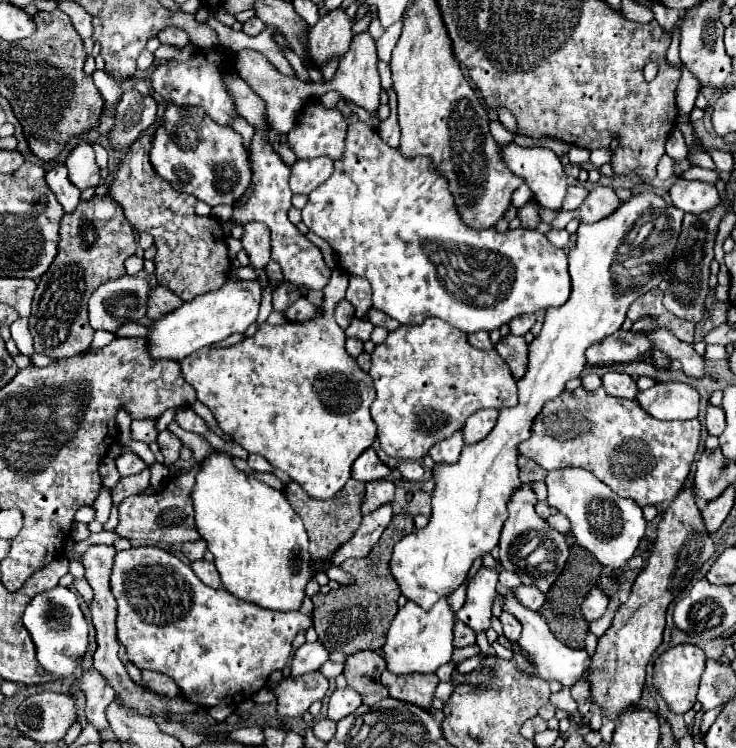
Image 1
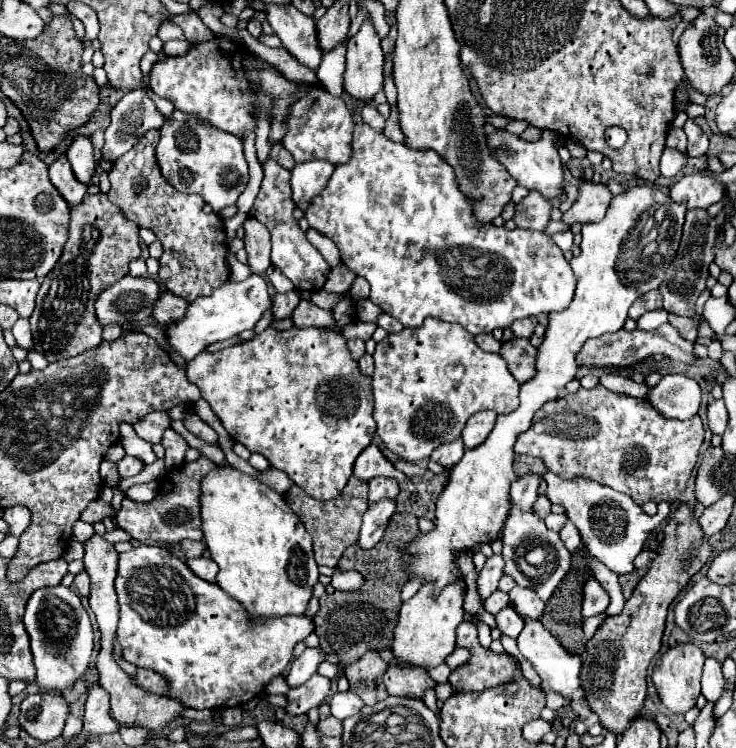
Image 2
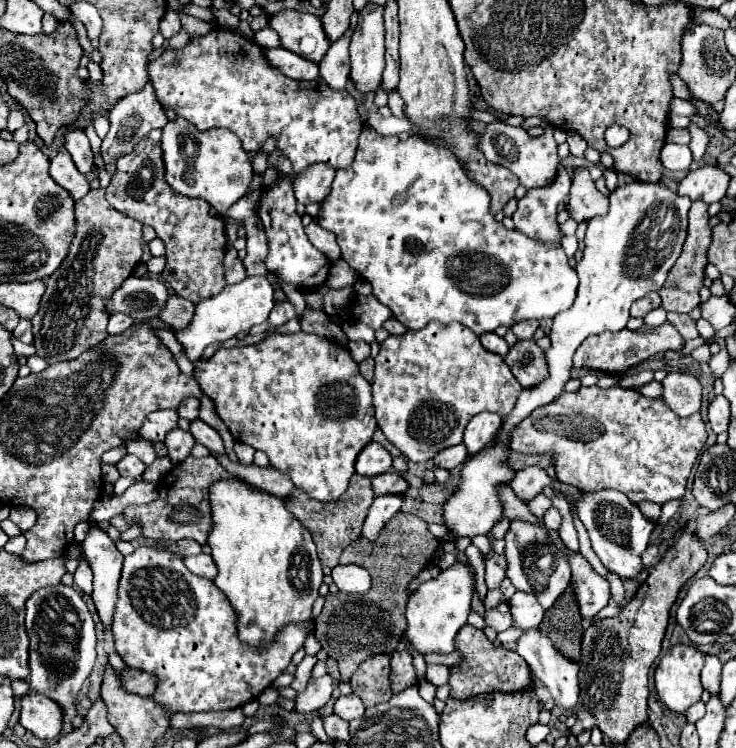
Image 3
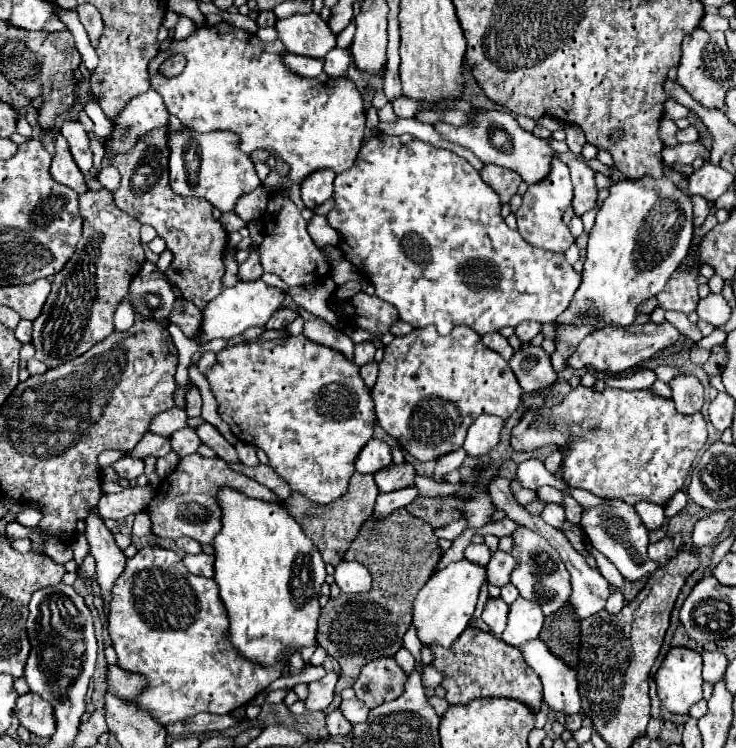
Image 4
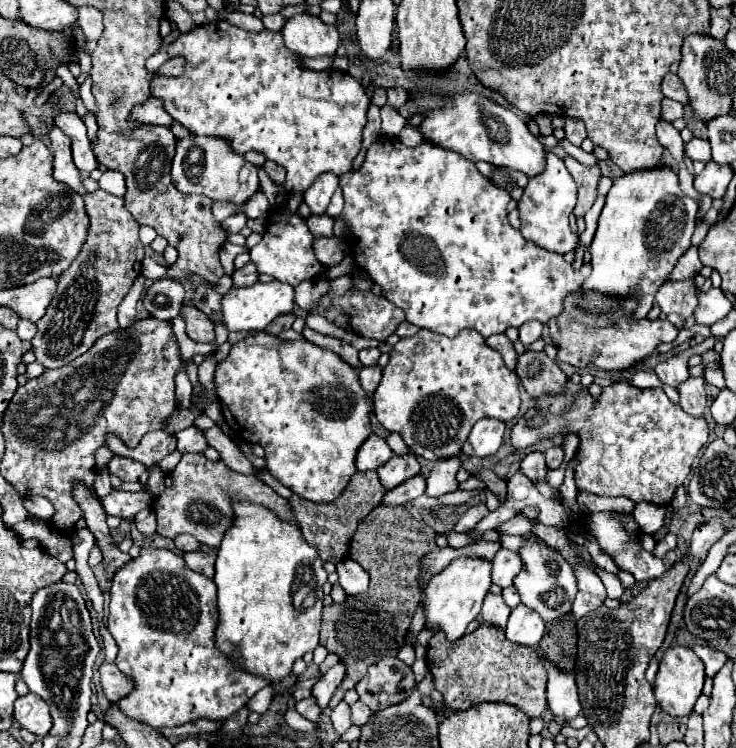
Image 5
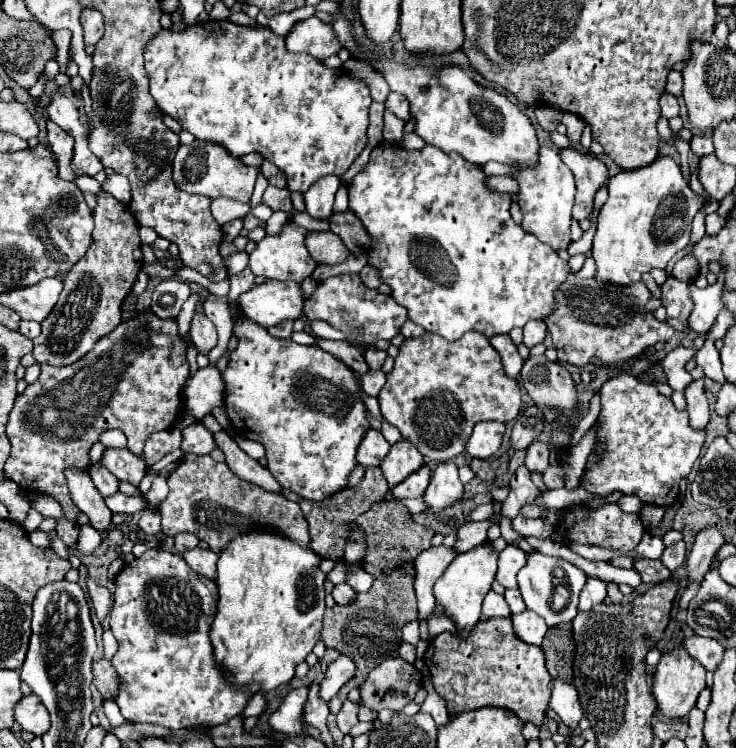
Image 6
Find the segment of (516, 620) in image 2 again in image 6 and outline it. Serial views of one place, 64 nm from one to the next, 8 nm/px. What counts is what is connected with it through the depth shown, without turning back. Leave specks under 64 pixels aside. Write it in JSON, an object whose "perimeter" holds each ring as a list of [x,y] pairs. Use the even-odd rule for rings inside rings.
{"perimeter":[[[490,590],[484,598],[482,618],[506,618],[508,614],[510,614],[510,610],[508,610],[508,604],[506,604],[504,596]]]}

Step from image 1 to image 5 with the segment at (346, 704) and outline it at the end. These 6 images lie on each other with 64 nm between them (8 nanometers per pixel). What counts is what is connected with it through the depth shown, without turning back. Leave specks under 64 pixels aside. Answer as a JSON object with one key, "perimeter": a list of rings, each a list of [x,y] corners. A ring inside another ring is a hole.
{"perimeter":[[[362,702],[352,704],[352,722],[354,722],[354,724],[358,724],[358,726],[360,726],[360,724],[366,724],[370,716],[372,716],[372,712],[370,712],[368,706],[364,706]]]}

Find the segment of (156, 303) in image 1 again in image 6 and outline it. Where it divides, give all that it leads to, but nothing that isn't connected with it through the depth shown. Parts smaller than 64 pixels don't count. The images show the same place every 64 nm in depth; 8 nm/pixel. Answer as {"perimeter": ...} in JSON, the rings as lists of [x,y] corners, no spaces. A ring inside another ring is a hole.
{"perimeter":[[[198,312],[192,318],[190,338],[192,338],[194,346],[198,348],[198,352],[202,352],[202,354],[208,354],[216,346],[216,342],[218,342],[214,324],[204,314],[198,314]]]}

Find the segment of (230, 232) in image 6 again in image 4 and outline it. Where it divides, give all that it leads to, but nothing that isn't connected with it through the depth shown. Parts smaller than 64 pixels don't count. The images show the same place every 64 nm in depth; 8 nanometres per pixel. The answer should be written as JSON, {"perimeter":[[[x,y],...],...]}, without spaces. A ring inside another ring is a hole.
{"perimeter":[[[230,210],[230,212],[222,214],[222,216],[220,216],[220,222],[224,224],[226,232],[238,232],[240,228],[244,228],[244,226],[246,226],[246,222],[244,222],[244,220],[234,212],[234,210]]]}

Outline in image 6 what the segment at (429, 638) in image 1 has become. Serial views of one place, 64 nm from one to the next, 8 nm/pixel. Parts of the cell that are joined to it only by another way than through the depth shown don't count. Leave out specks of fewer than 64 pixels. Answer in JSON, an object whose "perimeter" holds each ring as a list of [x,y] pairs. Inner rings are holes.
{"perimeter":[[[482,542],[476,548],[458,554],[452,564],[446,568],[446,572],[436,580],[434,584],[434,596],[436,604],[442,604],[448,618],[452,618],[458,628],[472,628],[480,620],[480,610],[482,610],[482,600],[486,592],[490,590],[490,584],[496,578],[496,568],[498,568],[498,550],[490,546],[490,542]]]}

